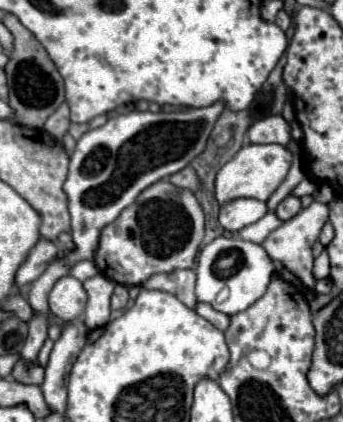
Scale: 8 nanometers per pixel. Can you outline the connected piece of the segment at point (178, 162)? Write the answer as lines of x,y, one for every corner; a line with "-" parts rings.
222,102
204,108
186,108
180,112
140,112
132,110
128,114
120,114
110,118
104,126
88,130
76,144
74,154
70,156
68,178
64,182
64,192
68,196
68,210
72,216
72,250
64,250
62,258
56,258
44,274
28,286
26,300
32,308
32,318
28,320
30,334
20,352
26,360
36,360
38,350
48,338
48,294
52,286
70,274
70,268
82,260
92,260
100,232
104,226
112,224
118,214
130,206
138,194
150,184
182,170
188,166
198,154
204,152
208,144
212,126
216,126
216,118
220,118
224,110

